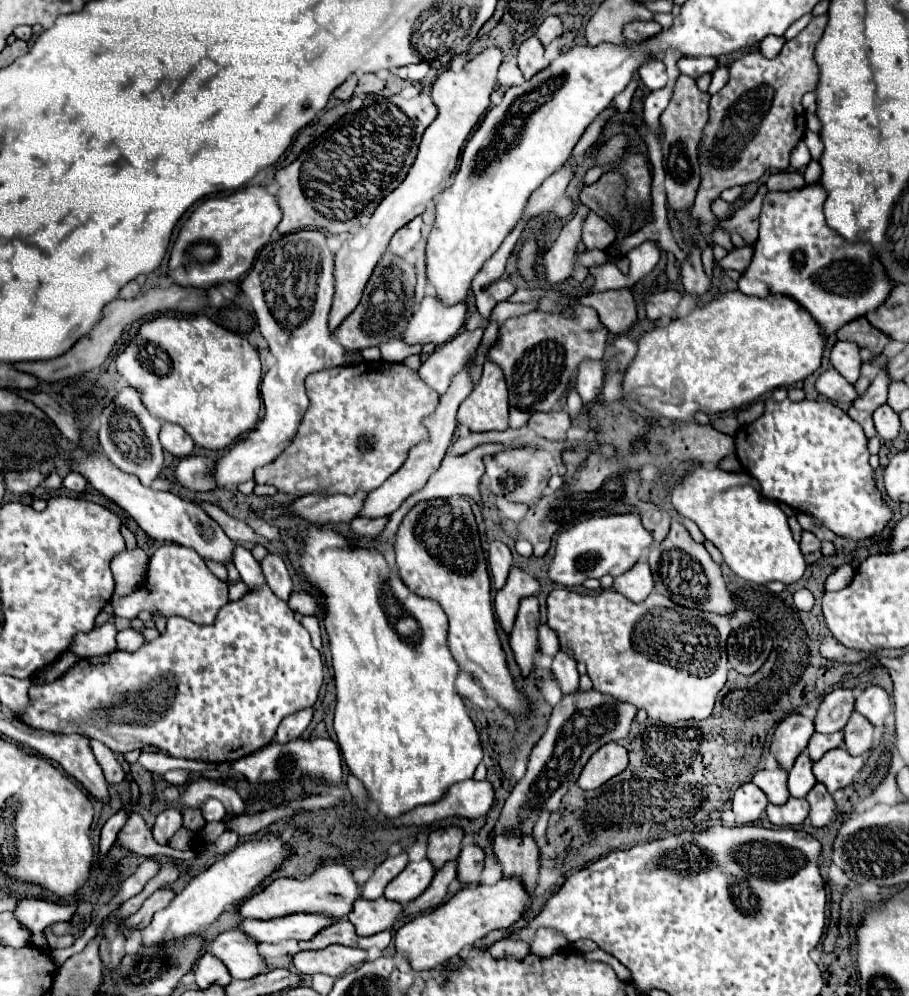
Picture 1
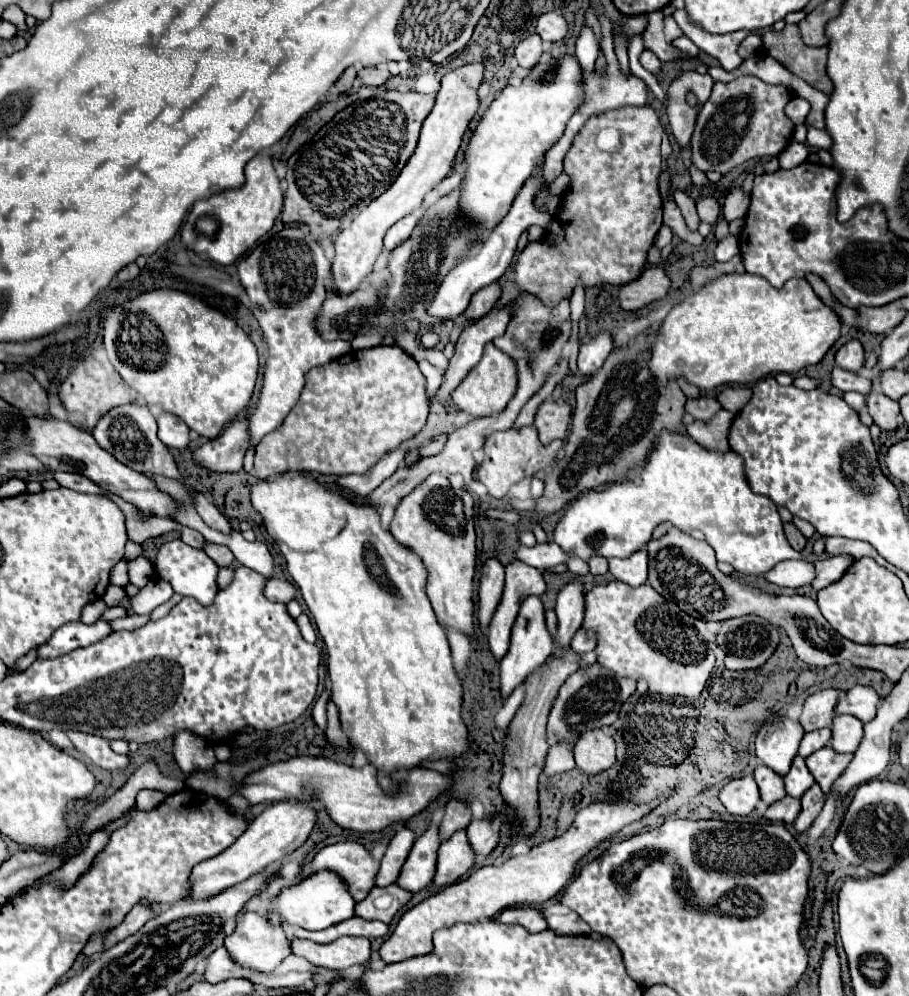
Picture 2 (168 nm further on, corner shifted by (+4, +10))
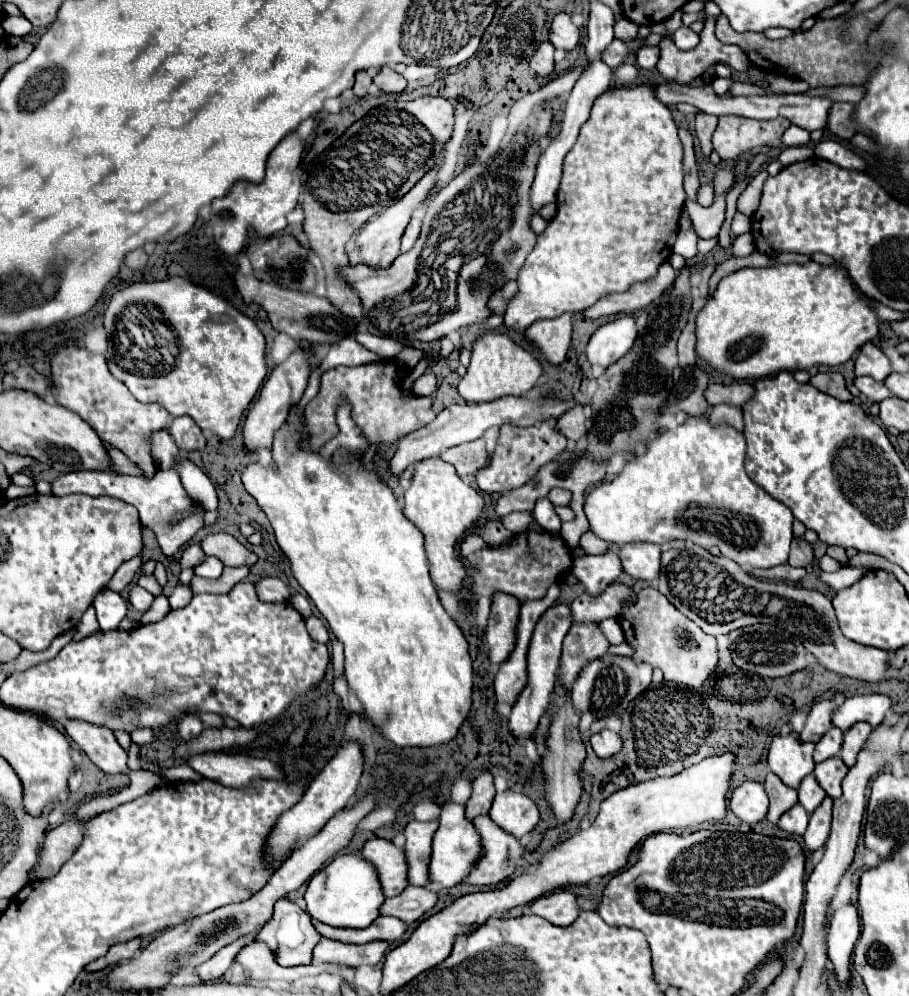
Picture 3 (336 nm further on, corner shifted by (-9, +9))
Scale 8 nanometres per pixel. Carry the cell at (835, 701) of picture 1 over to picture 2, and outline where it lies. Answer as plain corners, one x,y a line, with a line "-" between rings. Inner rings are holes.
825,688
825,690
811,694
805,700
805,708
799,716
799,722
805,728
805,732
831,726
839,696
841,696
841,692
837,688

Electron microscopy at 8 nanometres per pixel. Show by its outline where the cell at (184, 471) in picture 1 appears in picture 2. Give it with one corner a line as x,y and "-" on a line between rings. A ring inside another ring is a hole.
231,422
223,434
193,450
193,462
209,472
239,472
247,452
247,422

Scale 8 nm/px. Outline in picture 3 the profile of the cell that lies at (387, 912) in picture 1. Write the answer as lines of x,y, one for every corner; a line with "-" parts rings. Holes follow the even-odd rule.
408,885
404,889
404,893
386,899
384,905
380,907
380,913
398,917
410,925
410,923
418,921
426,911
430,911
436,905
436,901
438,901
436,891
432,891
428,887

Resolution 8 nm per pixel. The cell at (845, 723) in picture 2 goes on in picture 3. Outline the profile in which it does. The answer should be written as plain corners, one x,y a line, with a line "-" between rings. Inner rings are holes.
856,723
856,727
852,727
844,733
840,759
846,763
846,767
852,767
856,763
856,757
862,751
864,743
868,741
870,731
872,731
872,727
868,727
868,723

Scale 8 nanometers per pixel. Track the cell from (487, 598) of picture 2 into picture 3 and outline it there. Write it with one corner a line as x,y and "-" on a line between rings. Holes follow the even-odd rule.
496,593
490,621
486,629
486,641
490,647
490,661
502,665
516,647
516,625
520,615
520,603
512,595

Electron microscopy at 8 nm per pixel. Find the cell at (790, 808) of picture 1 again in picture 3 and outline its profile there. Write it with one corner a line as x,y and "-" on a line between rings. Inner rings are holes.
796,803
790,811
786,811
780,821
778,821
778,827
788,831
790,835
804,835
806,827
808,827
808,813

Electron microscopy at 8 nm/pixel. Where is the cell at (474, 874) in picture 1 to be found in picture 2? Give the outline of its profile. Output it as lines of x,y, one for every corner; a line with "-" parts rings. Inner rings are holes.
479,820
479,822
471,822
467,826
467,840
469,846
473,848
473,852
481,858
485,858
495,846
497,846
497,836
491,830
491,820

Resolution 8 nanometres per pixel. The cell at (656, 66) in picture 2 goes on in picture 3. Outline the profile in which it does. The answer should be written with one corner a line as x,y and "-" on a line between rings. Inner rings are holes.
640,45
636,51
636,65
642,67
642,69
654,69
656,63
658,63
658,57
660,57
660,51
656,45

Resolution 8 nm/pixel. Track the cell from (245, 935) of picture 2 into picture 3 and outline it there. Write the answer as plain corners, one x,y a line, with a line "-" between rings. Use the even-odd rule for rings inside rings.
280,899
274,905
274,917
262,927
256,941
264,941
272,949
272,953
276,955
276,961
284,967
310,965
312,963
312,949
320,941
320,933
314,929
312,919
304,909
300,909
296,903
292,903
288,899

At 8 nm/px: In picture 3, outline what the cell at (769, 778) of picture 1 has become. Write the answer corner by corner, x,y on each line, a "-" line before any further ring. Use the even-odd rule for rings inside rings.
774,773
766,775
766,793
770,797
770,811
768,811
768,821
770,823
778,823
780,815
786,813
790,807
794,807
798,803
798,795
796,789
786,787
784,783
778,781
778,777

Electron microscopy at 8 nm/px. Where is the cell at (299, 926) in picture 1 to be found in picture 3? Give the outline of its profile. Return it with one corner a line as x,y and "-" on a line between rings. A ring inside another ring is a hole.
338,855
328,867
318,871
304,895
312,919
328,923
332,927
368,927
380,915
380,903
384,903
384,891
376,867
360,855

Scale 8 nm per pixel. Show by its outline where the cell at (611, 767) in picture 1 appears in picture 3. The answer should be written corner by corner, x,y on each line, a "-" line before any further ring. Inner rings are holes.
602,729
600,733
592,735
590,745
596,751
596,755
604,759
604,757
610,757
622,749
622,739
618,733
614,733
610,729

